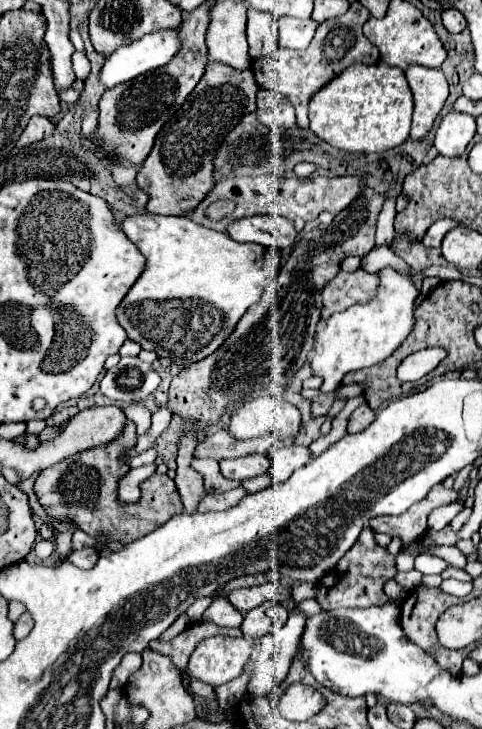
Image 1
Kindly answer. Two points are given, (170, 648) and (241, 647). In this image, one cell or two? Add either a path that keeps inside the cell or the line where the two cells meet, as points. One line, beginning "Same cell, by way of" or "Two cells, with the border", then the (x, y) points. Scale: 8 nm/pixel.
Two cells, with the border (187, 667), (190, 655), (192, 655), (194, 649), (196, 649), (196, 647), (204, 639), (206, 639), (206, 637), (214, 635), (240, 636)

